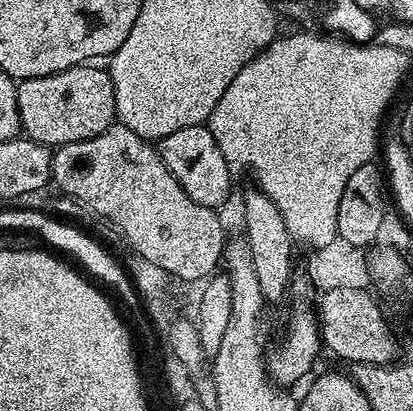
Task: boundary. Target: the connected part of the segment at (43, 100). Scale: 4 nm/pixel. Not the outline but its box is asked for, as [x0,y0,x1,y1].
[17,65,116,149]

